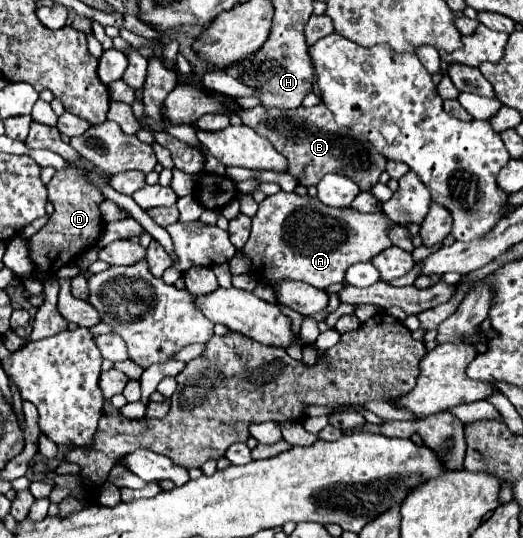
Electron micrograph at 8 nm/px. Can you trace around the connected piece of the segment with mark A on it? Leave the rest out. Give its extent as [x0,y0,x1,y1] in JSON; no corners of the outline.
[244,191,394,289]

